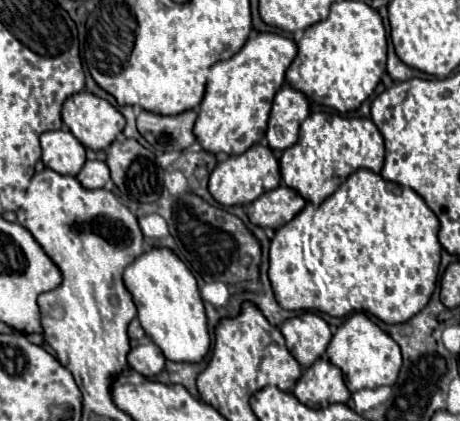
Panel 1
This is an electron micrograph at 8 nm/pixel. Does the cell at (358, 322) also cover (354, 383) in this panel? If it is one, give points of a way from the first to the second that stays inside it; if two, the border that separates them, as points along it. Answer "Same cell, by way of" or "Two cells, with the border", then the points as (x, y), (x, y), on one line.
Same cell, by way of (370, 334), (350, 373)

